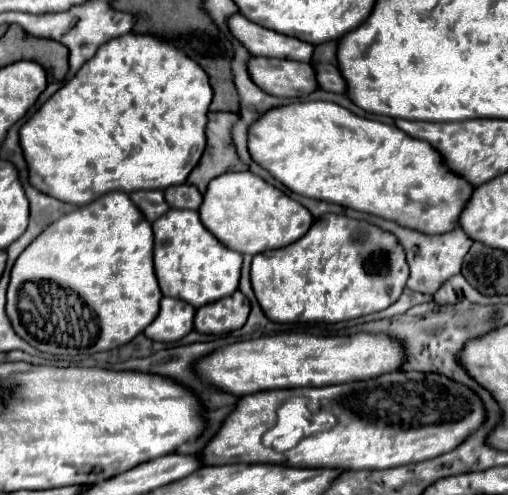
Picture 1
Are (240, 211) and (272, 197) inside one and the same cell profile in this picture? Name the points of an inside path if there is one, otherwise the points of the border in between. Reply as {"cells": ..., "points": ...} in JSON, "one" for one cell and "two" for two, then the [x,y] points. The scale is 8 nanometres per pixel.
{"cells":"one","points":[[248,200]]}

